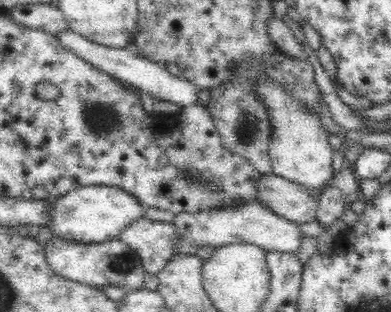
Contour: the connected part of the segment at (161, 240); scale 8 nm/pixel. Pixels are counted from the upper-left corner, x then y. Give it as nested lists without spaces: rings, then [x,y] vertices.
[[[136,219],[118,233],[117,239],[141,259],[144,271],[156,275],[172,259],[174,226],[172,223]]]

